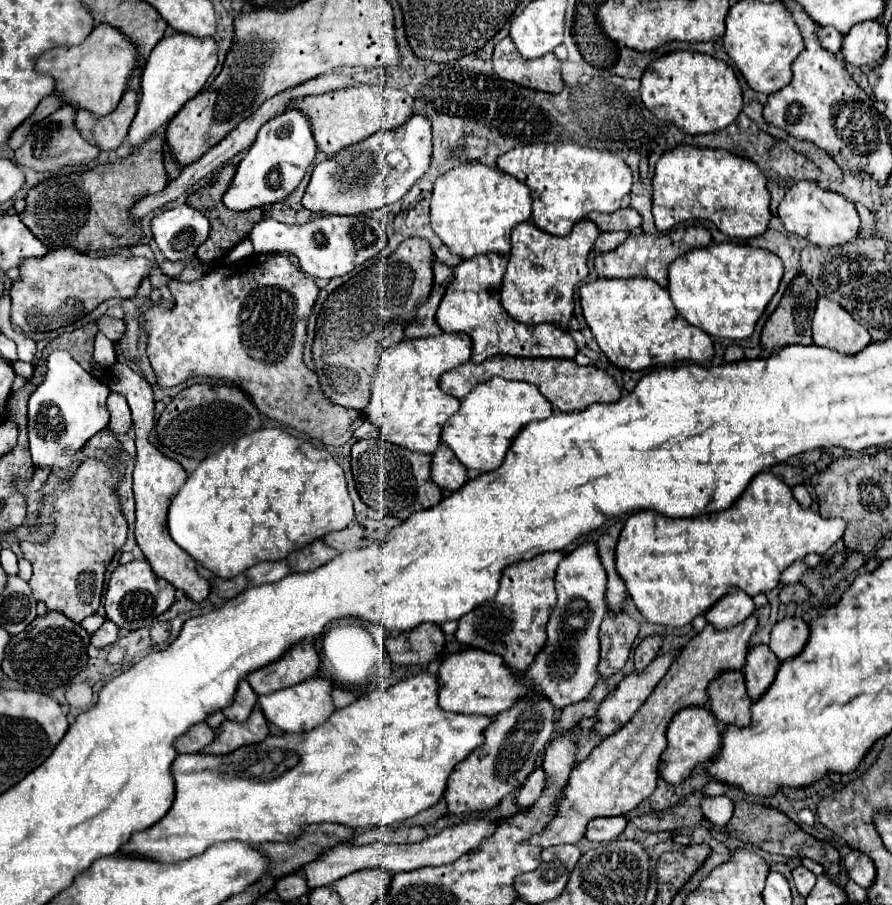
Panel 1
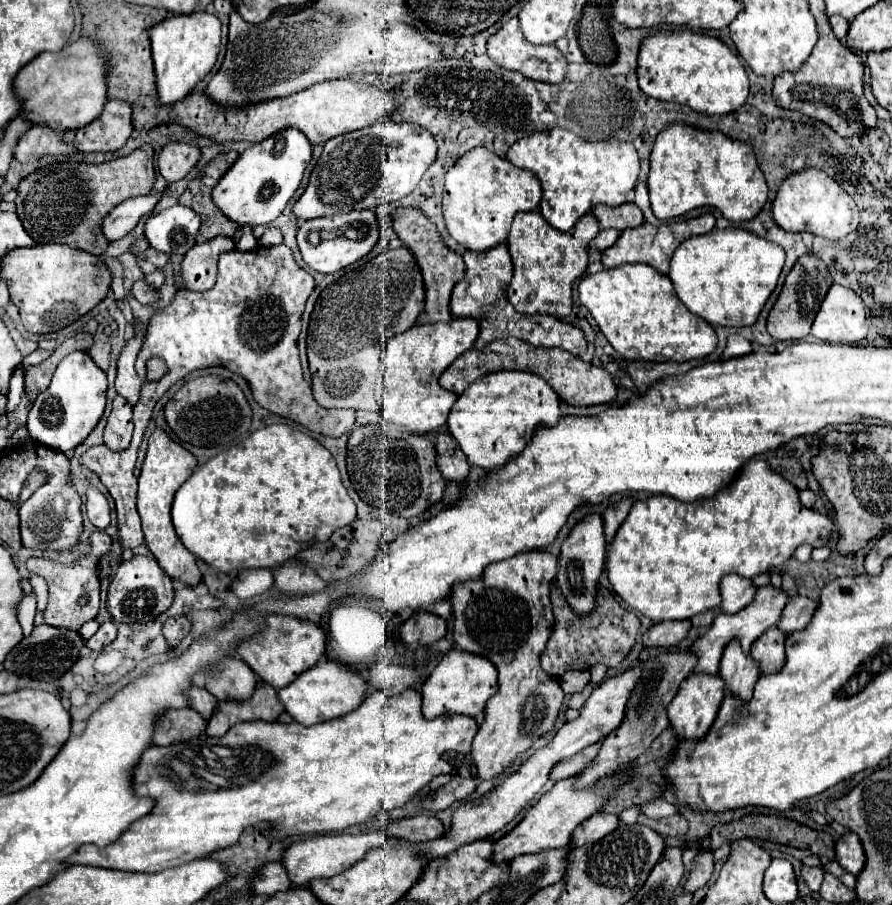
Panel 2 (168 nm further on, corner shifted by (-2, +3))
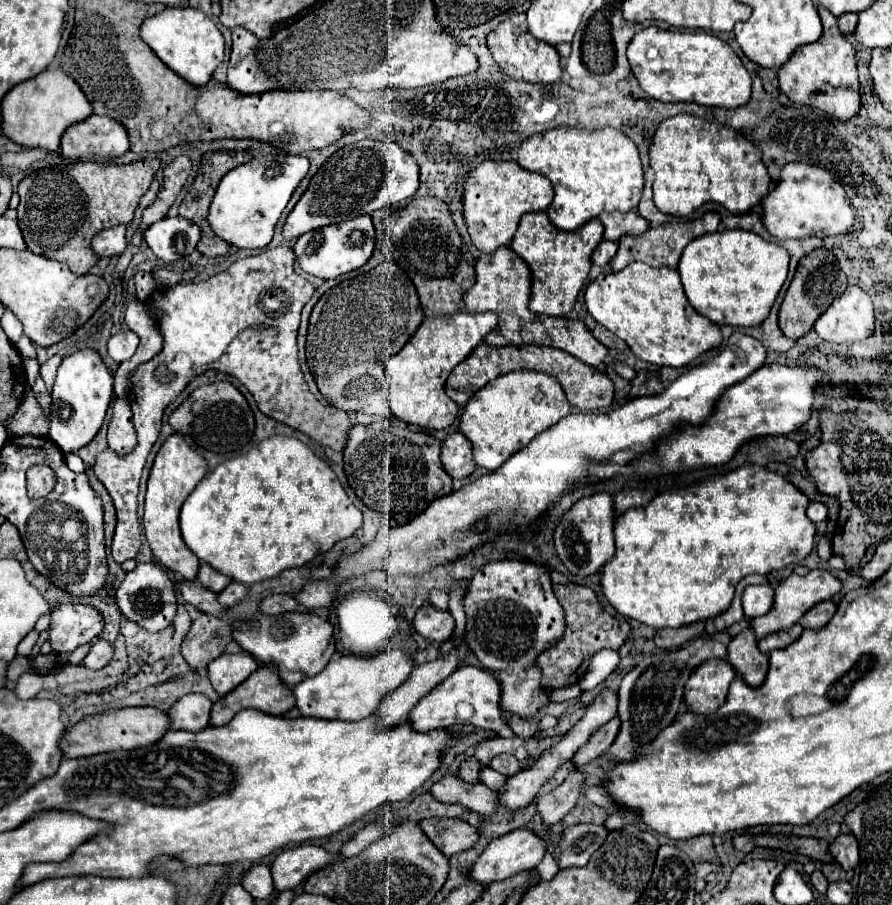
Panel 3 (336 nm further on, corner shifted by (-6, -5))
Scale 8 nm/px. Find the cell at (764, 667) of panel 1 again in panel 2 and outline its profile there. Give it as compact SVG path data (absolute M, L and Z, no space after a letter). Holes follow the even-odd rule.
M779 627L767 629L753 645L751 657L759 663L761 673L775 673L785 663L785 633L779 633Z

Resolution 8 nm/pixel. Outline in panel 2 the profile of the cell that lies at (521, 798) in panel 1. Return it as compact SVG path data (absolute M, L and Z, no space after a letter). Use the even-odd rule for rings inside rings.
M601 741L589 745L585 751L577 753L577 755L573 755L573 757L561 761L559 765L553 767L553 771L551 771L551 779L553 779L553 781L559 781L559 779L567 779L567 777L577 775L583 767L587 767L587 765L593 761L593 757L597 755L599 747L601 747Z

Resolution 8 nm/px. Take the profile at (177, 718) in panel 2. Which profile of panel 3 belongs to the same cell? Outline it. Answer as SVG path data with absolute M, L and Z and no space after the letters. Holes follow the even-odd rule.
M125 707L119 711L107 711L85 717L65 733L61 741L61 749L65 757L91 757L109 751L131 751L161 741L169 731L169 725L171 725L171 717L167 711L155 707Z

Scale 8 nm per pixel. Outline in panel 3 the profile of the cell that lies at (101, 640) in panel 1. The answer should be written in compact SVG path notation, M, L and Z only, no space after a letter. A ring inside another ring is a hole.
M97 639L91 651L87 653L87 657L83 659L83 665L89 669L101 669L111 661L111 657L113 657L113 643L105 639Z

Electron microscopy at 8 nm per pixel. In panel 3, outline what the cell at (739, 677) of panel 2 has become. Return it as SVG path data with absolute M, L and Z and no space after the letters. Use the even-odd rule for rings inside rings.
M745 629L735 639L731 639L727 647L727 661L749 687L757 689L763 685L769 669L769 657L757 649L751 629Z

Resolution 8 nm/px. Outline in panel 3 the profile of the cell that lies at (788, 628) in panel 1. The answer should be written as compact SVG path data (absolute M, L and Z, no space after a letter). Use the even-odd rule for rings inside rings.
M821 601L819 605L815 605L815 607L811 607L801 619L799 619L799 625L803 627L803 629L823 629L829 621L831 621L831 617L835 615L835 603L833 601Z

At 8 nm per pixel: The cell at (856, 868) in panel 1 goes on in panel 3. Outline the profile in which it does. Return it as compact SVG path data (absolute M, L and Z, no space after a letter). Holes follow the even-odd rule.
M849 833L849 835L839 835L831 847L829 847L831 855L835 857L835 861L845 869L855 869L859 865L859 847L857 847L857 839Z

